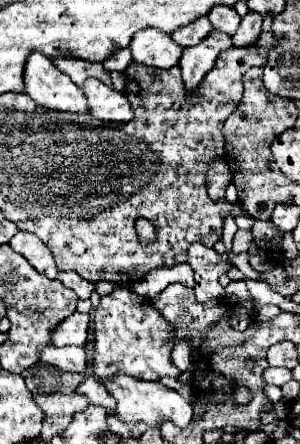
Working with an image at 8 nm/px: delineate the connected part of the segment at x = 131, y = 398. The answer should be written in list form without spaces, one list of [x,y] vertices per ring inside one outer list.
[[[115,372],[113,376],[101,380],[101,384],[105,384],[107,392],[115,398],[117,408],[115,414],[119,416],[119,420],[127,422],[127,424],[135,424],[135,422],[145,422],[147,426],[155,428],[161,426],[163,420],[171,420],[175,422],[179,428],[187,428],[191,418],[193,418],[193,408],[191,402],[185,400],[183,396],[179,396],[175,390],[159,384],[159,382],[145,382],[145,380],[135,380],[133,376]]]

